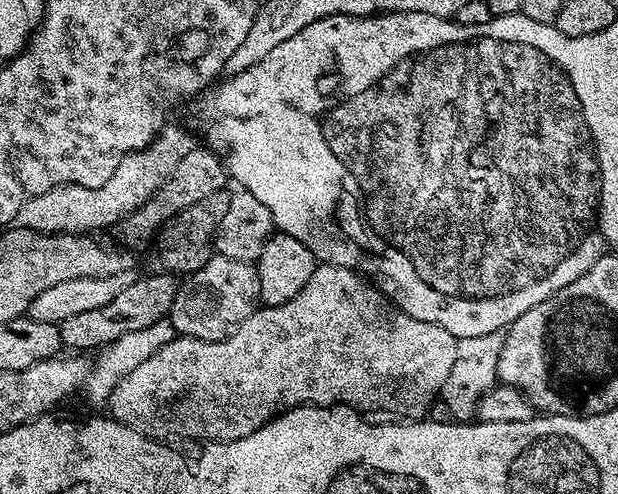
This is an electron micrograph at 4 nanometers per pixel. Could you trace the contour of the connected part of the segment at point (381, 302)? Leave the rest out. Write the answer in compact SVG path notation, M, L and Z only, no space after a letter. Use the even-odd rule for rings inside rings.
M321 262L311 274L307 286L303 286L303 290L299 290L299 294L295 294L295 298L291 298L291 302L283 302L279 306L258 307L227 339L200 340L190 336L177 336L175 340L167 342L161 350L156 350L147 362L140 363L135 370L118 382L109 396L107 412L120 424L131 426L139 434L162 442L177 442L173 440L220 442L247 438L247 434L255 434L255 430L262 428L268 420L273 420L282 412L286 412L288 408L298 408L301 404L323 404L326 406L344 404L346 408L355 408L365 414L390 412L393 415L390 417L417 422L426 415L430 406L440 397L443 382L447 382L447 376L451 374L451 366L455 366L457 341L457 337L452 336L447 330L443 330L443 326L435 326L431 322L419 322L419 318L411 318L411 314L407 314L392 300L388 300L377 289L376 284L370 282L361 273L352 272L350 268L344 268L338 264Z

